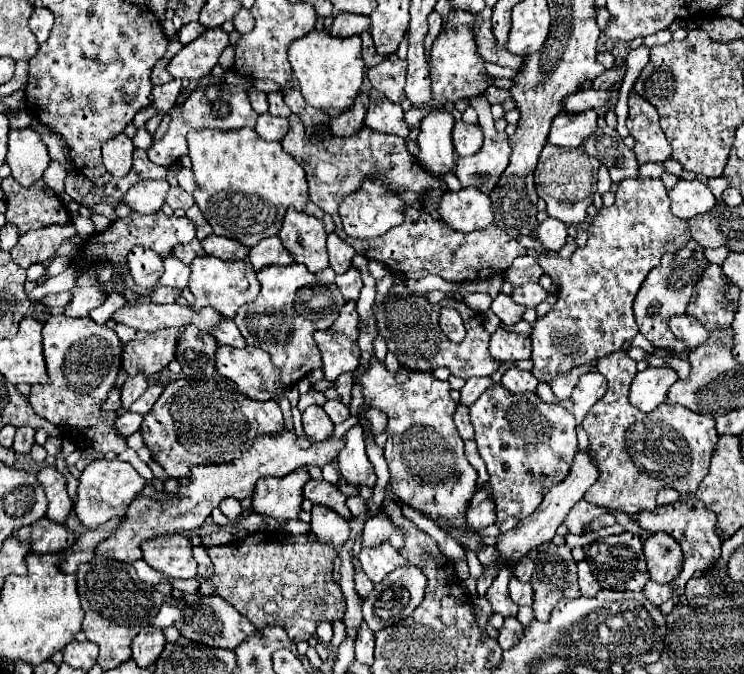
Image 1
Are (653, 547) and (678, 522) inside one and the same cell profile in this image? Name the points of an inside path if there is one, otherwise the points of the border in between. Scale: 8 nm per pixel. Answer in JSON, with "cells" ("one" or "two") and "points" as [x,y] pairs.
{"cells":"two","points":[[653,534],[663,532],[671,535],[683,550],[683,568],[672,584]]}

